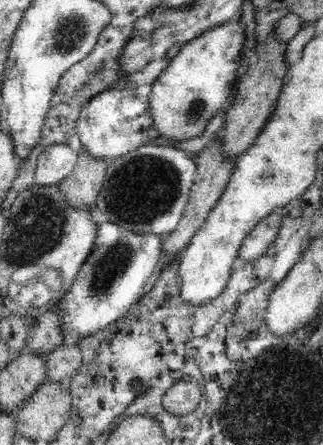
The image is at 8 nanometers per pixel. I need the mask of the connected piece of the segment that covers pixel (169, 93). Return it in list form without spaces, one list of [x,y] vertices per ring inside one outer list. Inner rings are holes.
[[[219,24],[186,42],[171,59],[165,70],[154,80],[148,96],[152,107],[152,122],[159,138],[179,141],[199,136],[209,120],[225,104],[235,86],[241,50],[245,42],[243,26]]]

